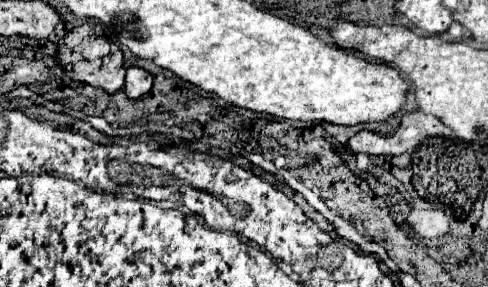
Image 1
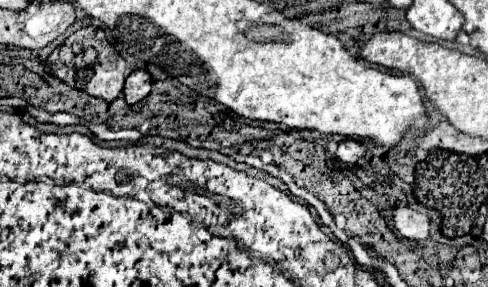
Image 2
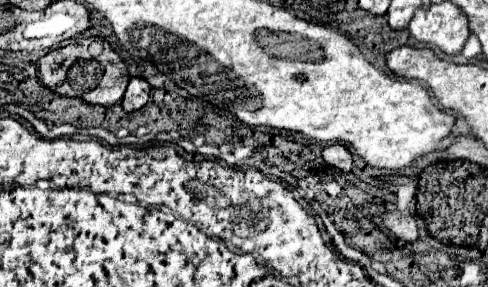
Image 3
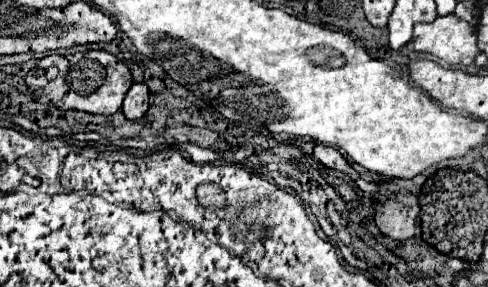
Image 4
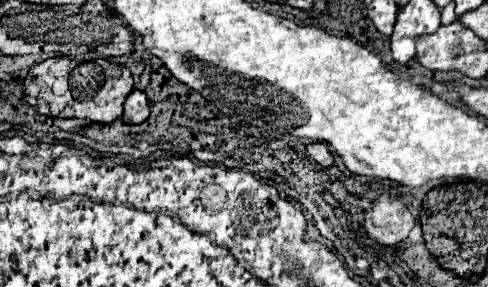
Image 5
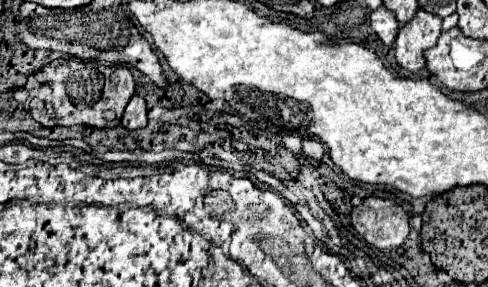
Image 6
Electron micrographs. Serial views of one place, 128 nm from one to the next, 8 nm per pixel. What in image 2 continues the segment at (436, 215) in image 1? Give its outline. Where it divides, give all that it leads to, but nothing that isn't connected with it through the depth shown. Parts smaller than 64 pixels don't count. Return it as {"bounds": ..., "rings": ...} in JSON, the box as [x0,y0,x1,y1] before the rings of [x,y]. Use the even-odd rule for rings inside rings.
{"bounds":[394,206,430,240],"rings":[[[400,206],[394,212],[394,226],[404,238],[410,238],[410,240],[430,238],[430,218],[422,212],[412,210],[410,206]]]}

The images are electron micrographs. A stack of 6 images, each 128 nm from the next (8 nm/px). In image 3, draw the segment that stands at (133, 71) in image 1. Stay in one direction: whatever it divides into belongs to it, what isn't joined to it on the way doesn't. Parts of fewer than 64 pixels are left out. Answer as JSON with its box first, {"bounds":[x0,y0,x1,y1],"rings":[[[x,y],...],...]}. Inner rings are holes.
{"bounds":[122,78,150,112],"rings":[[[130,78],[126,94],[122,98],[122,106],[126,112],[134,112],[140,110],[150,98],[150,84],[144,78]]]}

